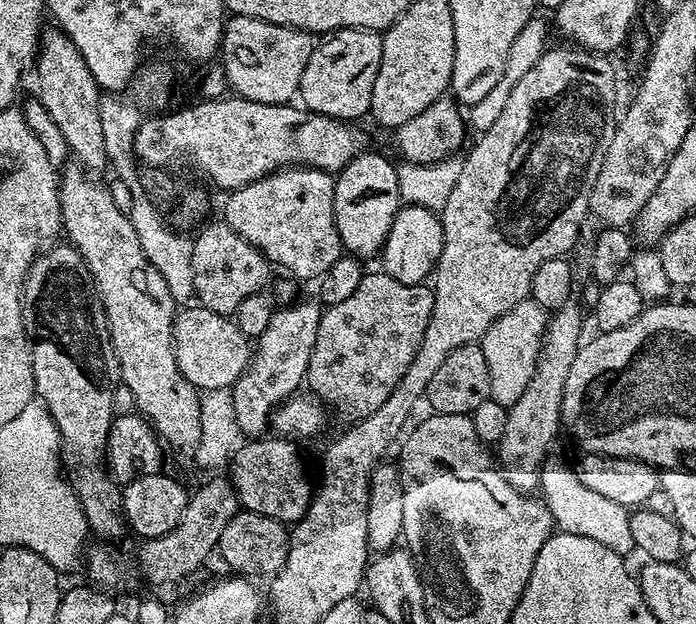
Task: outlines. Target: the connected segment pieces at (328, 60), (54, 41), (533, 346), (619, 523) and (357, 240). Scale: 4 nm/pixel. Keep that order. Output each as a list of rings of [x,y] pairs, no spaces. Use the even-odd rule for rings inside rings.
[[[341,28],[313,47],[310,62],[306,62],[306,70],[302,70],[299,99],[303,107],[310,112],[317,112],[335,120],[356,122],[359,116],[367,117],[371,113],[370,94],[374,94],[374,78],[378,78],[378,66],[382,62],[383,35],[371,28]]]
[[[51,27],[43,29],[36,54],[34,77],[36,88],[40,91],[37,92],[38,98],[42,106],[46,106],[46,114],[54,118],[54,126],[62,130],[69,153],[85,169],[109,167],[110,161],[102,138],[102,89],[96,85],[94,74],[90,74],[90,66],[86,66],[78,46],[74,46],[72,39],[59,27]]]
[[[529,298],[514,306],[514,310],[502,314],[502,318],[494,321],[479,341],[481,350],[486,354],[486,366],[490,366],[491,399],[498,401],[503,408],[509,409],[514,402],[518,402],[532,373],[536,371],[548,322],[545,309],[539,308],[535,300]]]
[[[549,459],[540,469],[538,492],[552,514],[553,525],[559,531],[578,534],[578,538],[594,538],[594,542],[602,542],[602,546],[614,550],[614,554],[622,557],[627,557],[628,551],[636,548],[634,534],[630,534],[629,509],[618,502],[610,502],[610,498],[582,486],[575,467],[567,468],[562,461]]]
[[[365,150],[341,168],[335,177],[334,222],[338,226],[340,247],[356,258],[381,251],[390,234],[390,226],[400,213],[402,201],[398,190],[397,165],[376,152]]]

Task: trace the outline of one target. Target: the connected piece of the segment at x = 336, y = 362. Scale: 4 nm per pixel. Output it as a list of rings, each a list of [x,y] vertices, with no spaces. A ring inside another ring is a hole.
[[[383,270],[361,275],[358,290],[350,298],[329,304],[320,313],[307,391],[325,405],[337,404],[344,422],[374,414],[414,362],[433,310],[432,288],[427,283],[403,284]]]

